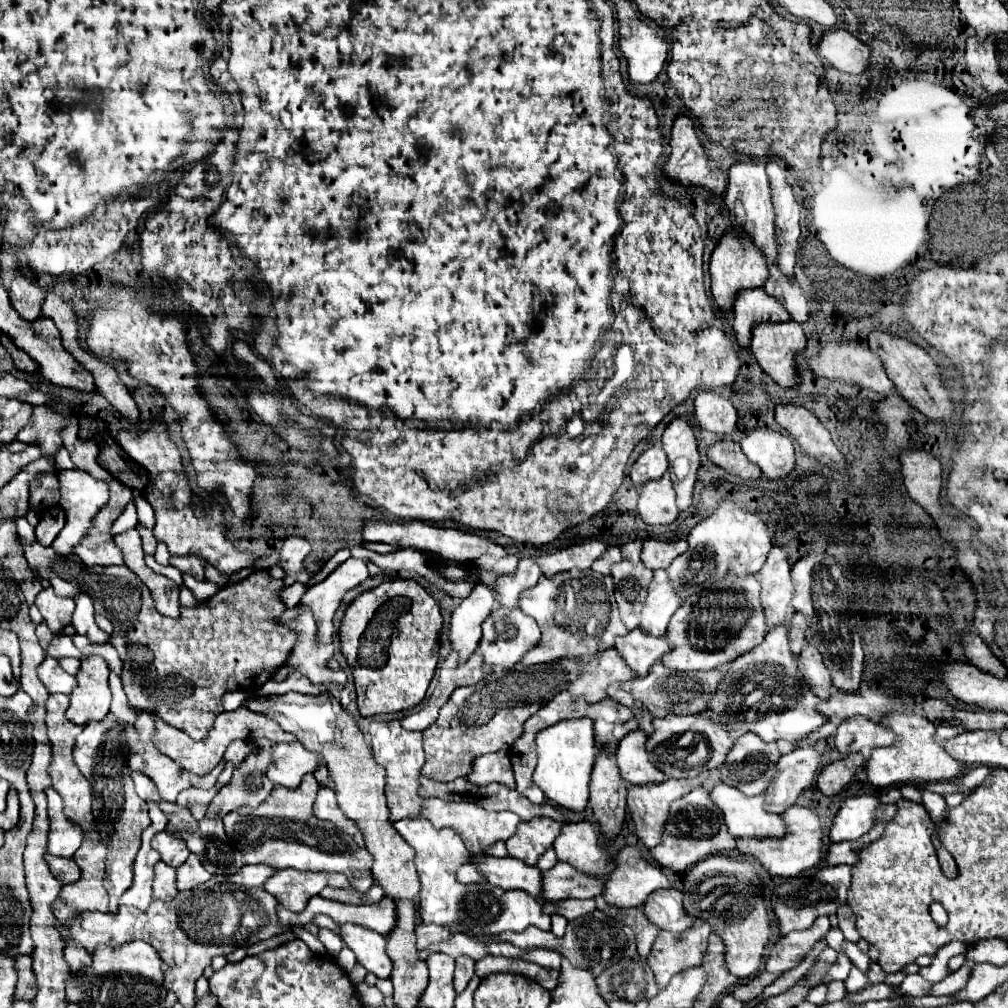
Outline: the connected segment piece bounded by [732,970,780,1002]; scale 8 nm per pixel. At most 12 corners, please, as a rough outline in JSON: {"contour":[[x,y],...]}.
{"contour":[[766,972],[738,984],[732,996],[754,1000],[780,974]]}

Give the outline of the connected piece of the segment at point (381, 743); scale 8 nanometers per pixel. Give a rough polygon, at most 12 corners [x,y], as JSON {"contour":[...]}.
{"contour":[[372,722],[374,758],[386,770],[390,820],[416,816],[422,732]]}

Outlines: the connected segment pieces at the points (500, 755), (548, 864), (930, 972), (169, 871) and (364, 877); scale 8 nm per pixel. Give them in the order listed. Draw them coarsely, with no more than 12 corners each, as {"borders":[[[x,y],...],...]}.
{"borders":[[[506,750],[482,754],[466,776],[470,784],[514,788]],[[546,850],[540,860],[538,868],[542,872],[554,868],[558,862],[556,852]],[[960,941],[944,945],[934,955],[934,962],[920,968],[924,980],[932,984],[942,982],[950,974],[948,951],[966,950]],[[156,864],[154,898],[172,900],[178,894],[176,870]],[[314,774],[224,816],[246,864],[374,884],[372,854],[312,804]]]}

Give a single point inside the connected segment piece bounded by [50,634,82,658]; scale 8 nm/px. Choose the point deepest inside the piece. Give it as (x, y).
(60, 644)

